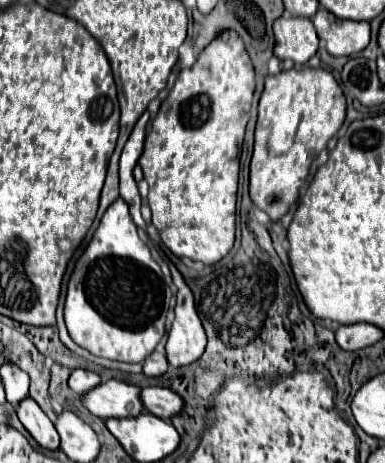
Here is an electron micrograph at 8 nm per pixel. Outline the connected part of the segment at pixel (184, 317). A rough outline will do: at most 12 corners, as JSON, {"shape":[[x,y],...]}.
{"shape":[[172,269],[176,317],[166,341],[172,367],[200,359],[206,333],[190,287]]}

